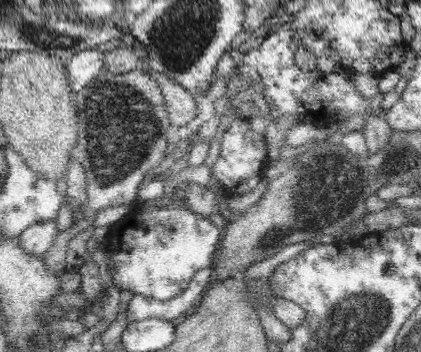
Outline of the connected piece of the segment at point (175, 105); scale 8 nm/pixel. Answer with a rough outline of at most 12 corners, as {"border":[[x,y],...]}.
{"border":[[146,69],[162,90],[173,129],[199,114],[186,88]]}

